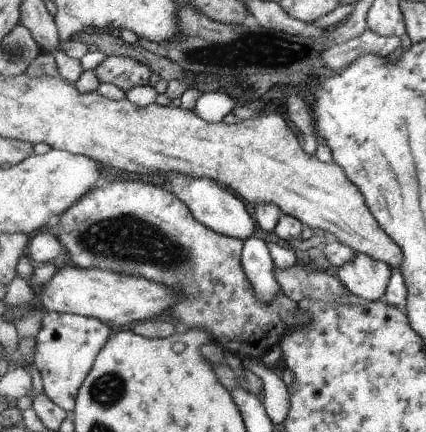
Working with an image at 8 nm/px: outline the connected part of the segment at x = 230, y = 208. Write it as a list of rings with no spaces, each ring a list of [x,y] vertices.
[[[166,173],[166,175],[160,175],[160,177],[164,179],[166,189],[182,200],[198,221],[203,222],[216,233],[246,241],[246,239],[252,238],[252,235],[258,229],[252,215],[248,215],[245,203],[228,189],[216,185],[212,179],[206,179],[206,177],[202,177],[202,179],[190,177],[188,179],[186,175],[180,175],[180,173]]]

